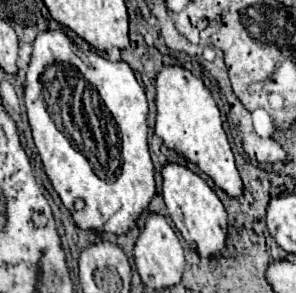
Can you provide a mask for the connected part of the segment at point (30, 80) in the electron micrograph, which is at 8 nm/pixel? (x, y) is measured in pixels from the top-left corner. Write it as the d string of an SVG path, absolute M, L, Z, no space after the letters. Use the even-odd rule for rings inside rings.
M48 30L48 32L36 36L32 60L30 60L28 70L26 70L24 102L26 102L26 112L28 112L34 144L38 148L42 164L44 164L44 172L50 178L52 188L58 192L62 204L70 210L74 224L82 230L96 230L96 232L108 232L108 234L126 234L126 232L130 232L134 228L136 220L140 218L140 214L148 208L148 204L150 204L150 200L156 192L156 188L154 188L154 166L152 166L152 158L150 158L150 152L148 152L148 100L146 100L144 88L136 82L136 76L134 76L132 68L126 62L110 62L104 56L100 56L96 50L88 50L88 54L86 54L64 32L50 32ZM78 198L84 200L82 210L74 208L74 202Z

